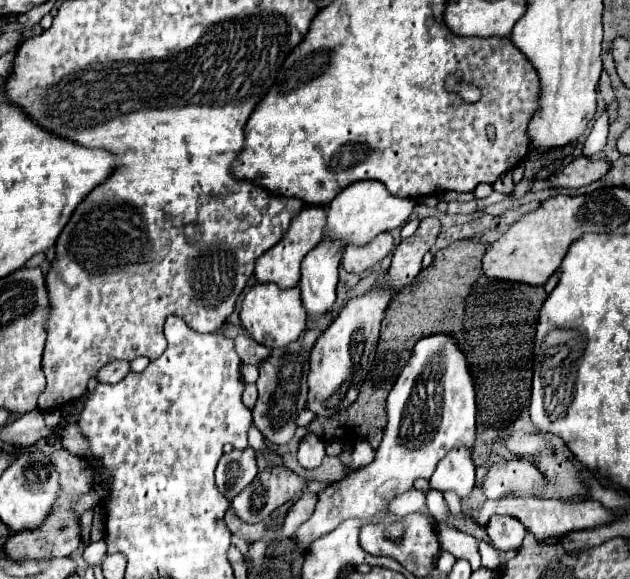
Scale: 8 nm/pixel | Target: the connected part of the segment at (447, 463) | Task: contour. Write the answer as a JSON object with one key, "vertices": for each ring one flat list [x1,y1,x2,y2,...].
{"vertices":[[458,444,438,464,430,478,430,488,440,492,454,490,460,498,466,498,474,490,474,468,472,450]]}

